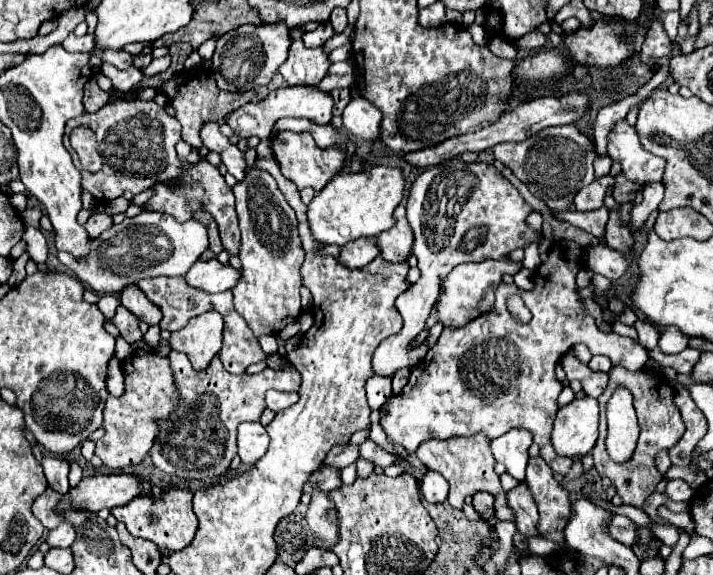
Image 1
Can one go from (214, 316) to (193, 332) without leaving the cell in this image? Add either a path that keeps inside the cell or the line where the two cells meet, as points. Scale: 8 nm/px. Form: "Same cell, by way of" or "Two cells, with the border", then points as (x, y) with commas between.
Same cell, by way of (206, 328)

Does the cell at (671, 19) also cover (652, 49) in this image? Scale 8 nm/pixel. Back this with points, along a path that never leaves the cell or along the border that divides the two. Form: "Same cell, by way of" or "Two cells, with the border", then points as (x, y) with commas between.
Two cells, with the border (661, 17), (664, 27), (666, 28), (667, 34), (670, 36), (670, 39), (674, 42)

